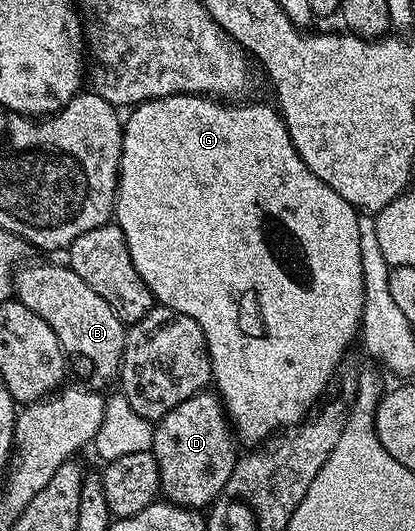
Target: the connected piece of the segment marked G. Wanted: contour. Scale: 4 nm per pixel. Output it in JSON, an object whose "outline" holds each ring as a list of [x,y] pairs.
{"outline":[[[173,94],[167,98],[154,98],[151,102],[141,102],[139,106],[133,107],[127,113],[130,115],[125,115],[122,127],[122,159],[118,169],[118,196],[114,203],[113,217],[116,219],[116,225],[124,232],[124,240],[128,244],[132,264],[136,264],[136,272],[140,272],[140,280],[144,280],[144,284],[148,284],[148,288],[154,294],[155,303],[172,308],[184,316],[192,316],[192,320],[196,320],[200,324],[210,353],[212,386],[222,400],[222,406],[226,410],[226,417],[233,433],[236,435],[237,441],[239,443],[255,442],[255,444],[258,444],[291,426],[298,425],[319,405],[318,397],[325,392],[326,385],[333,380],[334,373],[337,372],[338,365],[341,364],[342,357],[346,354],[346,349],[353,342],[355,345],[356,339],[359,337],[362,324],[362,309],[364,308],[364,268],[360,264],[360,228],[358,227],[360,214],[352,204],[348,204],[348,200],[344,200],[344,196],[340,196],[340,192],[332,192],[332,188],[328,188],[328,184],[324,184],[324,180],[320,180],[306,167],[304,160],[296,152],[296,148],[292,144],[290,132],[286,128],[286,121],[282,119],[282,115],[277,109],[272,106],[271,108],[268,106],[221,106],[218,102],[221,101],[201,94]]]}

